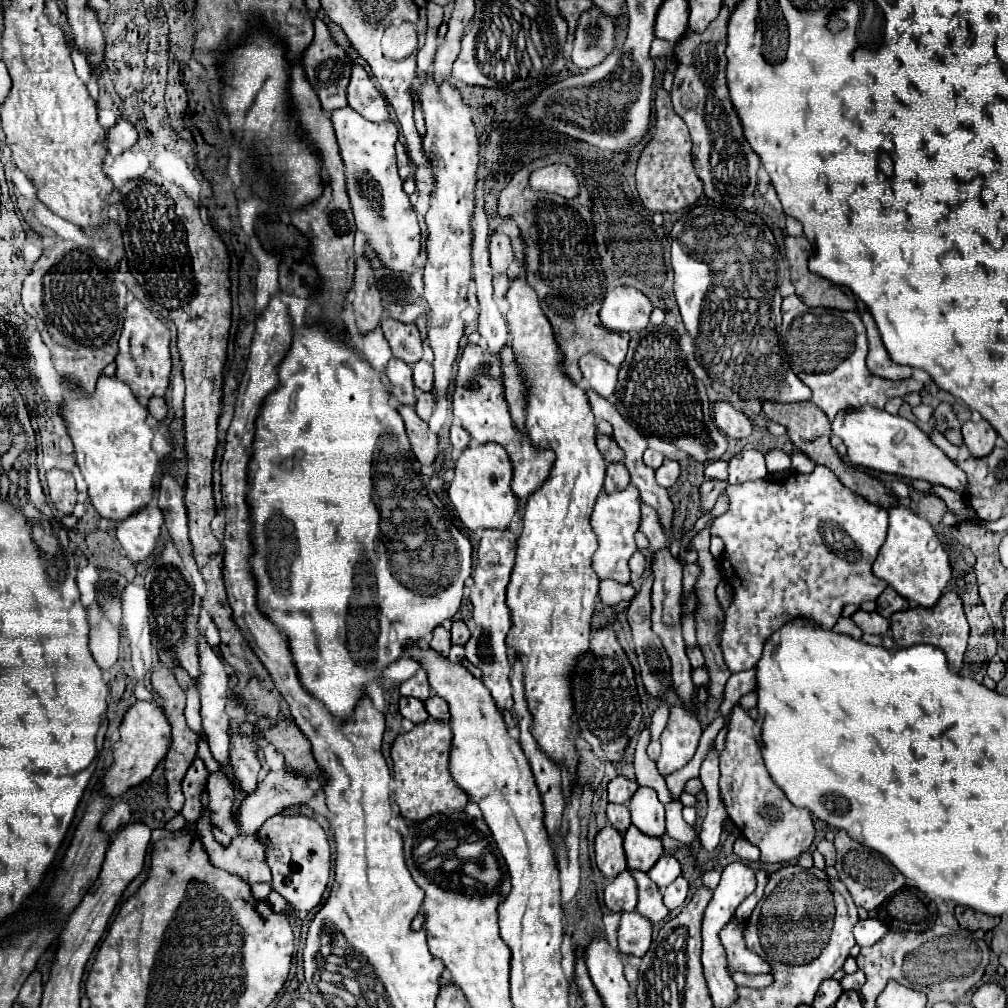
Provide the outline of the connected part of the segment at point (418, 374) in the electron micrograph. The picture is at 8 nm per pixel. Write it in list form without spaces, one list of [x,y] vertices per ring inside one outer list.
[[[420,360],[420,362],[414,364],[414,384],[416,384],[416,388],[420,388],[424,392],[430,392],[432,382],[434,382],[432,376],[434,376],[434,370],[426,360]]]

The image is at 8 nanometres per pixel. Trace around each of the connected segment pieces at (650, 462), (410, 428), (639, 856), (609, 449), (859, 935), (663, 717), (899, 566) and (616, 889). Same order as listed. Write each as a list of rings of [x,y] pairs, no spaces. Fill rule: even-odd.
[[[646,450],[644,452],[644,464],[646,466],[650,466],[650,468],[660,468],[662,466],[662,462],[664,462],[664,456],[660,454],[660,452],[656,452],[656,450]]]
[[[398,406],[398,412],[406,424],[406,434],[412,444],[412,452],[420,464],[432,464],[438,452],[438,436],[430,432],[424,420],[418,420],[418,414],[412,406]]]
[[[630,826],[624,832],[624,852],[628,858],[628,868],[648,872],[656,860],[662,856],[662,842],[640,832],[636,826]]]
[[[598,434],[598,450],[602,452],[606,462],[622,462],[624,460],[624,452],[622,448],[618,448],[614,436],[606,436],[606,434]]]
[[[878,918],[858,920],[858,924],[854,926],[854,938],[856,938],[858,946],[872,946],[884,934],[888,934],[888,926],[884,922],[880,922]]]
[[[662,702],[658,706],[658,710],[654,712],[652,716],[652,722],[650,722],[650,740],[658,740],[664,726],[666,726],[666,720],[668,720],[668,712],[670,712],[670,706],[666,702]]]
[[[894,506],[888,510],[888,538],[880,548],[880,554],[872,566],[874,576],[892,586],[900,596],[912,600],[924,608],[930,608],[942,596],[948,580],[952,578],[952,568],[936,532],[930,522],[916,516],[904,506]]]
[[[628,870],[618,874],[614,880],[610,880],[604,888],[604,904],[612,912],[630,912],[636,908],[638,894],[636,894],[636,882],[630,876]]]

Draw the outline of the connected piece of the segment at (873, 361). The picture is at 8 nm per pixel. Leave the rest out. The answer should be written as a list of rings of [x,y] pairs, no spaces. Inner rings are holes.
[[[864,312],[862,314],[862,322],[866,326],[866,332],[868,332],[868,346],[870,346],[870,352],[868,352],[868,368],[870,372],[874,372],[876,376],[880,378],[888,378],[888,380],[904,380],[904,378],[912,378],[912,368],[910,366],[900,366],[896,362],[890,360],[884,344],[882,344],[882,338],[880,338],[880,332],[874,324],[874,318],[870,312]]]

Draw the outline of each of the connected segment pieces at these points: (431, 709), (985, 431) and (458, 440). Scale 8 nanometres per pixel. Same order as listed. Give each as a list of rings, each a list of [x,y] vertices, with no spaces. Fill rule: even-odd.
[[[432,696],[430,700],[424,702],[428,714],[434,718],[434,720],[440,720],[440,722],[448,722],[450,720],[450,714],[448,714],[448,704],[446,700],[442,700],[440,696]]]
[[[968,420],[962,424],[962,436],[964,436],[964,444],[968,446],[970,454],[974,458],[982,458],[992,452],[996,430],[986,420],[980,420],[980,422]]]
[[[454,422],[452,428],[450,428],[450,442],[452,442],[454,454],[458,454],[458,452],[462,452],[466,446],[470,446],[472,438],[470,438],[470,434],[466,434],[466,430],[464,430],[458,422]]]

